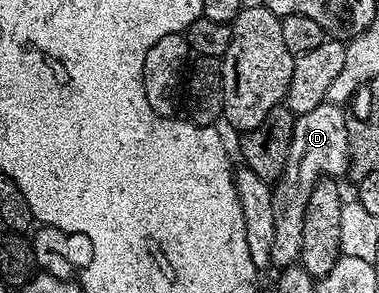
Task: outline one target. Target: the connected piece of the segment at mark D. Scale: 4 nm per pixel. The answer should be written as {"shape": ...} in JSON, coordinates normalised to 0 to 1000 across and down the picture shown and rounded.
{"shape":[[[855,355],[831,365],[807,386],[781,389],[773,416],[773,471],[768,502],[757,515],[757,556],[747,570],[741,601],[718,635],[720,730],[726,734],[726,829],[715,843],[715,894],[734,922],[757,915],[760,904],[786,901],[799,829],[799,747],[810,734],[810,679],[836,621],[852,597],[879,597],[892,577],[900,597],[921,587],[921,413],[910,399],[913,375],[894,358]]]}

